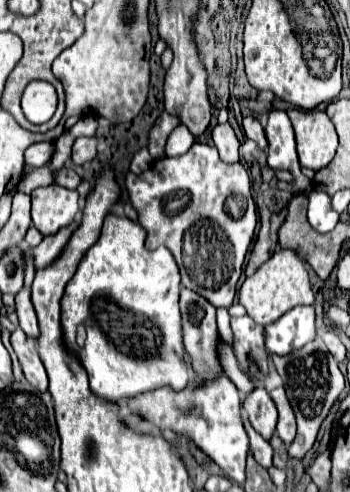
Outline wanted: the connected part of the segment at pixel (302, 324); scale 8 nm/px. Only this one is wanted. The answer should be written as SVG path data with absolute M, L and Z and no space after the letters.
M296 307L266 327L268 351L288 355L316 337L314 307Z

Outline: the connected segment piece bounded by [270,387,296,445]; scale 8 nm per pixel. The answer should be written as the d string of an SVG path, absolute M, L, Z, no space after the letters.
M282 387L274 389L270 393L272 401L276 403L278 409L278 425L276 425L276 433L280 435L280 439L284 441L284 445L290 445L294 435L296 435L296 421L294 421L294 411L286 399L286 393Z

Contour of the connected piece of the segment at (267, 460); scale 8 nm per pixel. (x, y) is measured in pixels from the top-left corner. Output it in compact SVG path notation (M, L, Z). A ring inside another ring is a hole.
M244 417L243 420L244 427L246 427L246 433L250 437L250 453L254 455L254 459L264 467L272 467L272 447L266 439L260 437L260 433L254 431L254 427L250 425L250 421Z

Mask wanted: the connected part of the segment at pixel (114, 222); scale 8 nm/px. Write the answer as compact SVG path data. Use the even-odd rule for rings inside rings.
M108 213L98 241L84 253L62 297L64 345L68 347L68 353L72 353L88 371L90 389L94 395L104 397L106 401L122 403L126 401L126 397L136 397L156 387L164 385L172 389L186 387L190 375L184 361L180 309L176 305L178 297L180 297L180 273L172 253L166 251L166 247L160 247L154 253L150 253L148 249L144 249L144 229L136 221L124 215ZM114 307L134 315L114 315L118 313L114 311Z

